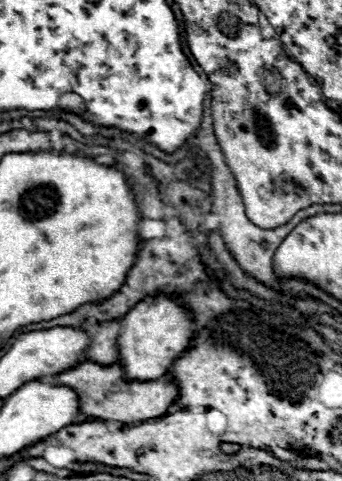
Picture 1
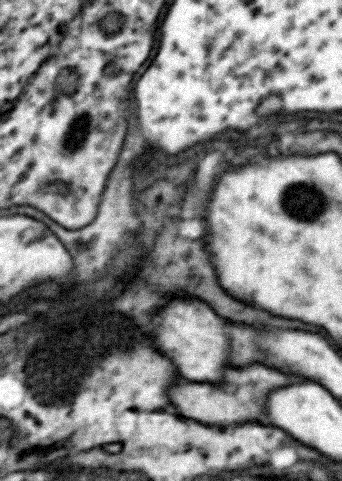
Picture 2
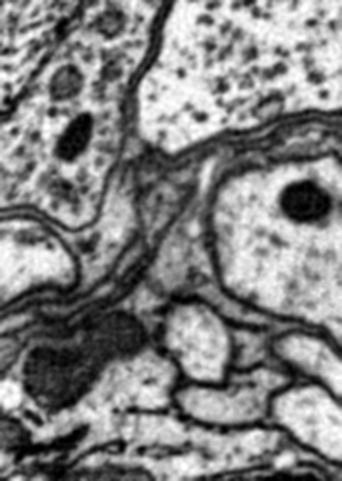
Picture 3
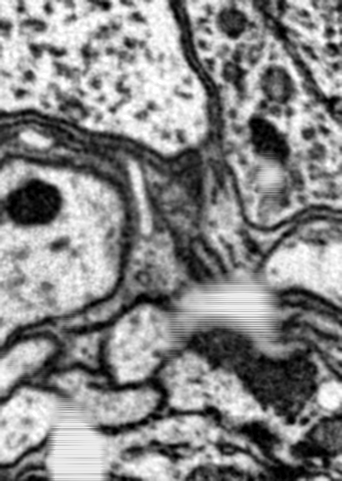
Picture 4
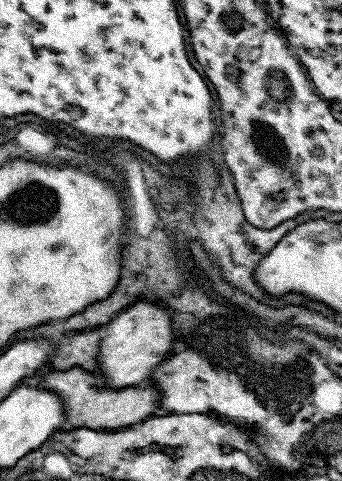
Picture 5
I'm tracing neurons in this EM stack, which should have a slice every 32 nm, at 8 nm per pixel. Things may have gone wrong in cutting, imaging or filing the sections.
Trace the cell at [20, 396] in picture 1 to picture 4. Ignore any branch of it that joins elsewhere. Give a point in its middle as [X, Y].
[22, 423]

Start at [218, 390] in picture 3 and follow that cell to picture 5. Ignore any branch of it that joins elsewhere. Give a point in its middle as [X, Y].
[88, 403]

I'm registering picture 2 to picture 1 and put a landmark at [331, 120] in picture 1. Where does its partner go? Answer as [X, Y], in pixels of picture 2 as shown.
[10, 120]

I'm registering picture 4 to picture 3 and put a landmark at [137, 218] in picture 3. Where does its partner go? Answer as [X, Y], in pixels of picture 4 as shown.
[204, 218]

